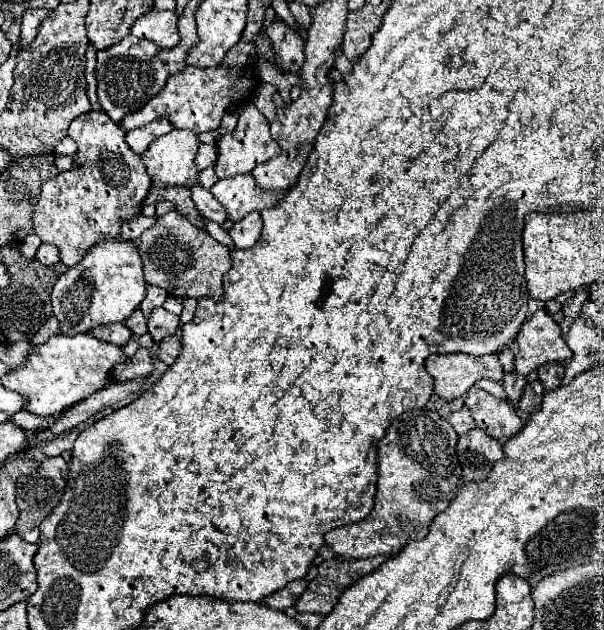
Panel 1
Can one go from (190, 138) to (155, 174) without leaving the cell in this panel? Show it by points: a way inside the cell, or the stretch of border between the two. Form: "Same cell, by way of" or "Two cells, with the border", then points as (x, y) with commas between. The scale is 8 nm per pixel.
Same cell, by way of (159, 174)

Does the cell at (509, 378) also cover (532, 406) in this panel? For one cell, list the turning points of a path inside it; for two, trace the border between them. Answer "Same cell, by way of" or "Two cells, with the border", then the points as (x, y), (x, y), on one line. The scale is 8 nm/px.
Two cells, with the border (517, 406), (520, 402), (520, 399), (522, 398), (522, 395), (524, 394), (524, 387), (527, 385), (527, 383)

